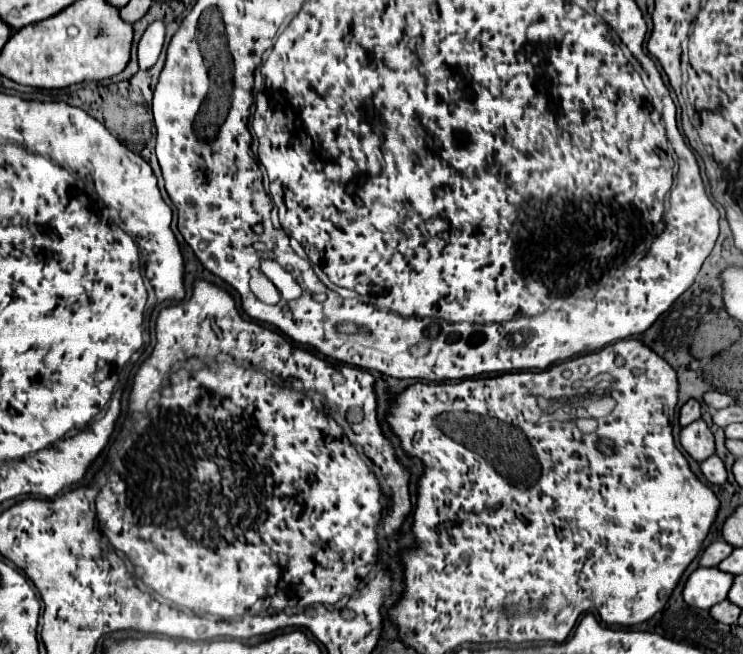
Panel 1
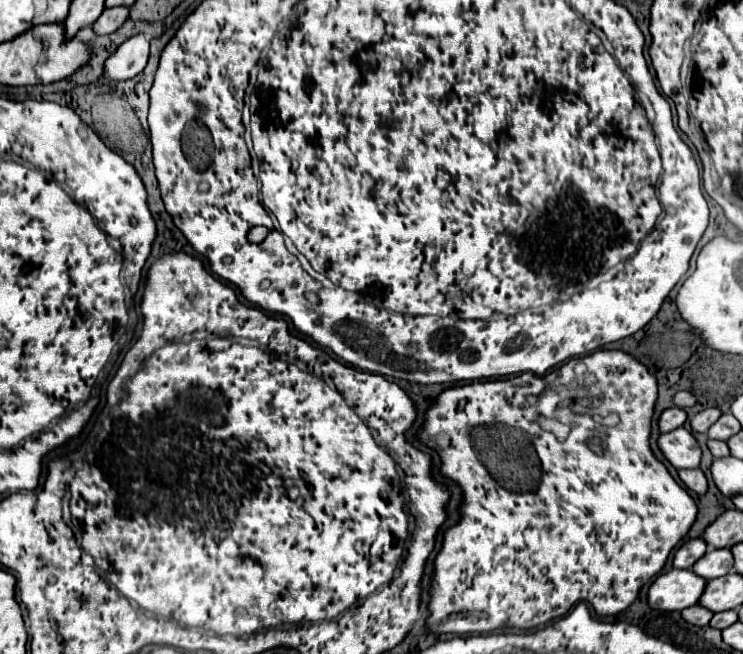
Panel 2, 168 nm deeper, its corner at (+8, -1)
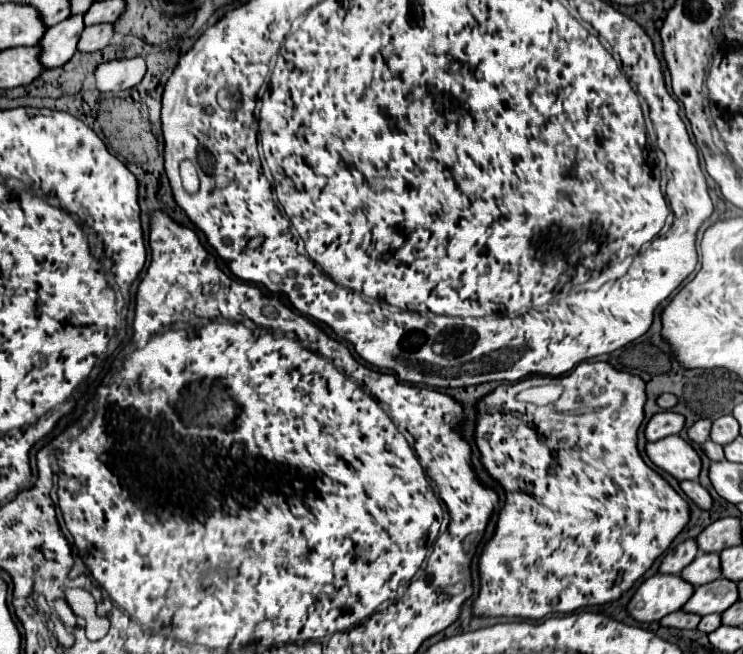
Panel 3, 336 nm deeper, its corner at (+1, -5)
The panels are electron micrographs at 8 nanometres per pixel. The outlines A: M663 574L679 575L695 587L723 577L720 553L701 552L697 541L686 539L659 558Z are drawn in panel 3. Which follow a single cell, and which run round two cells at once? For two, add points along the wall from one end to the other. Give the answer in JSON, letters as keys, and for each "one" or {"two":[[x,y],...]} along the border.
{"A":{"two":[[701,552],[690,562],[678,574]]}}

